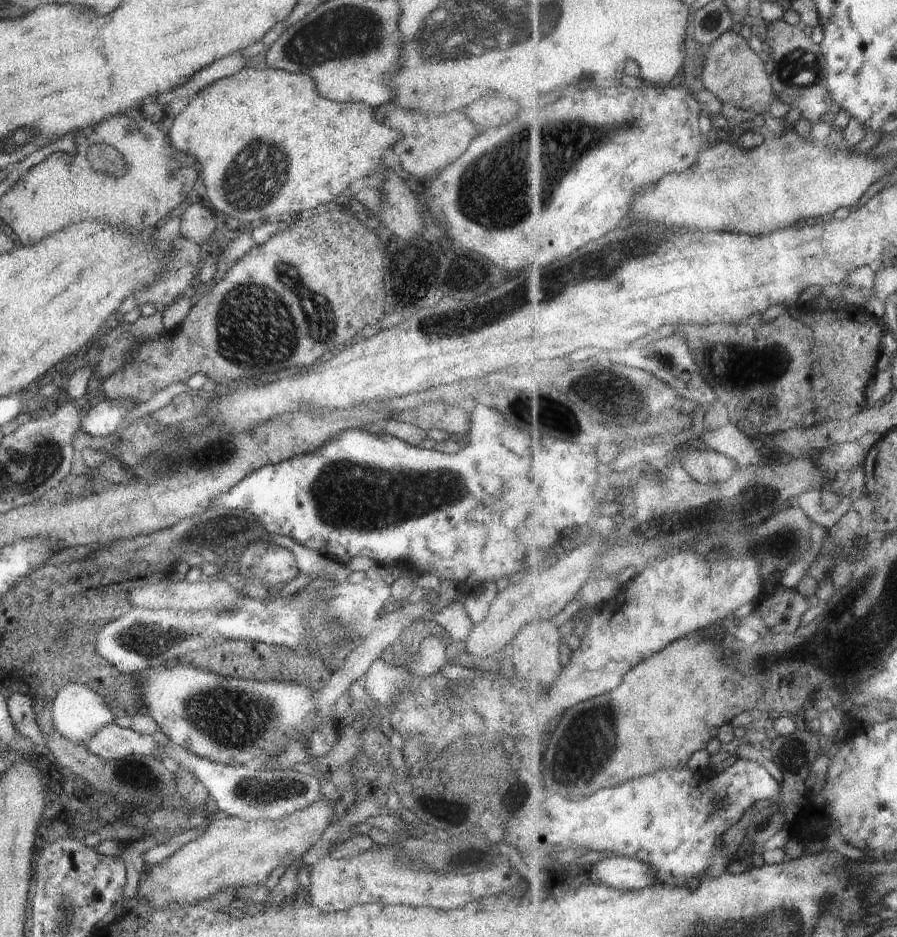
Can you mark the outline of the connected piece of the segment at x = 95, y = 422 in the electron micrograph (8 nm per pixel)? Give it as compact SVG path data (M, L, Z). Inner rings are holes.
M96 398L86 415L81 416L80 432L88 436L108 436L118 433L126 413L132 410L135 404L130 400Z

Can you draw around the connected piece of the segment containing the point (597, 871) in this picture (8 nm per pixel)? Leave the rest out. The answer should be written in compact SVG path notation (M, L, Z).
M614 855L600 860L591 868L592 874L608 886L624 890L640 890L658 883L656 870L638 858L620 858Z

